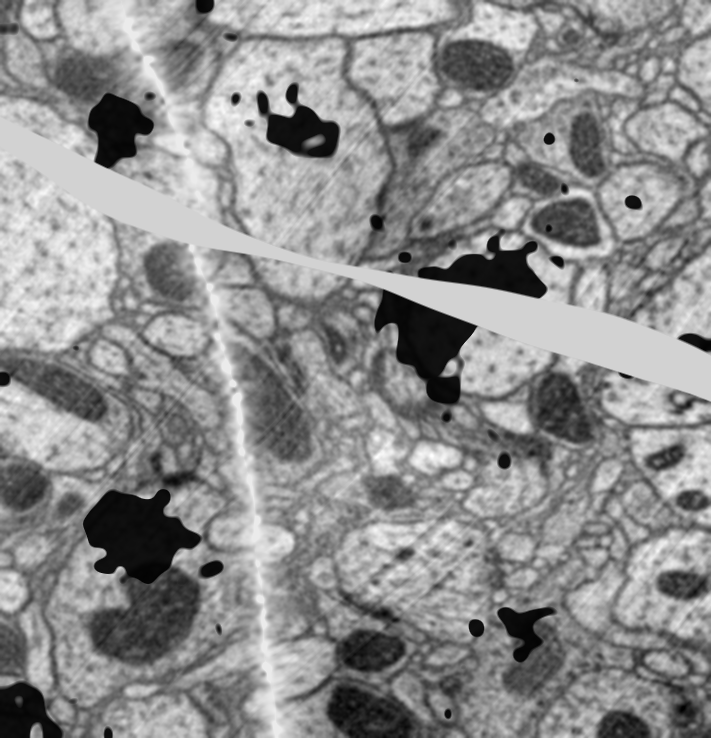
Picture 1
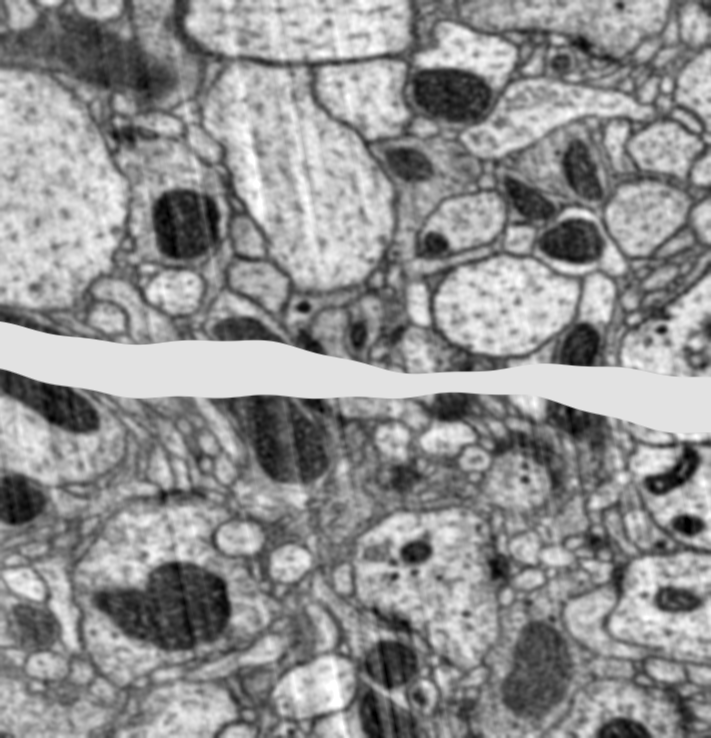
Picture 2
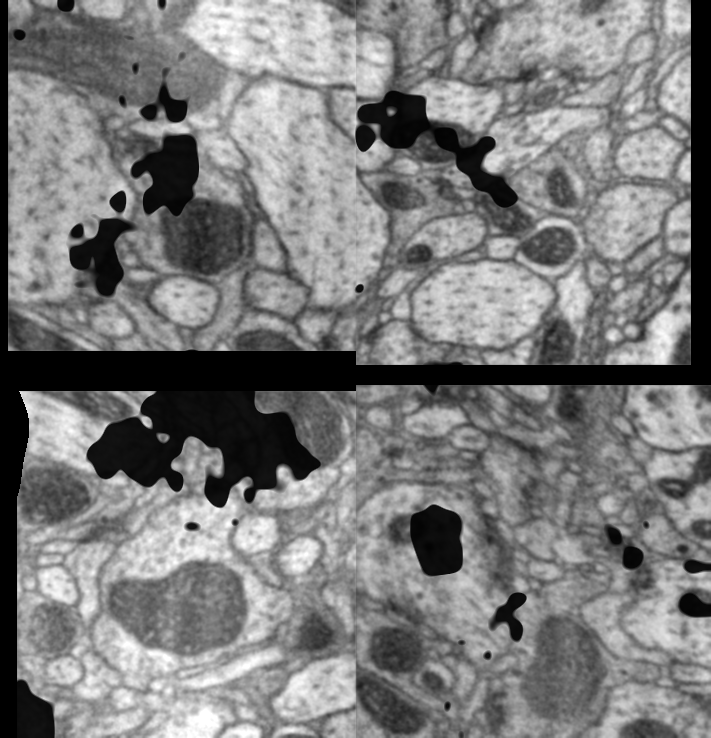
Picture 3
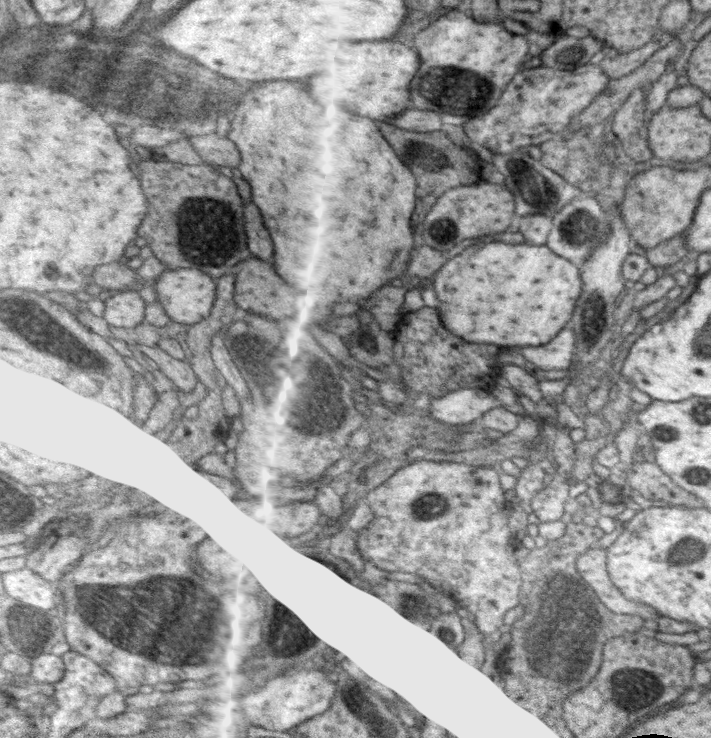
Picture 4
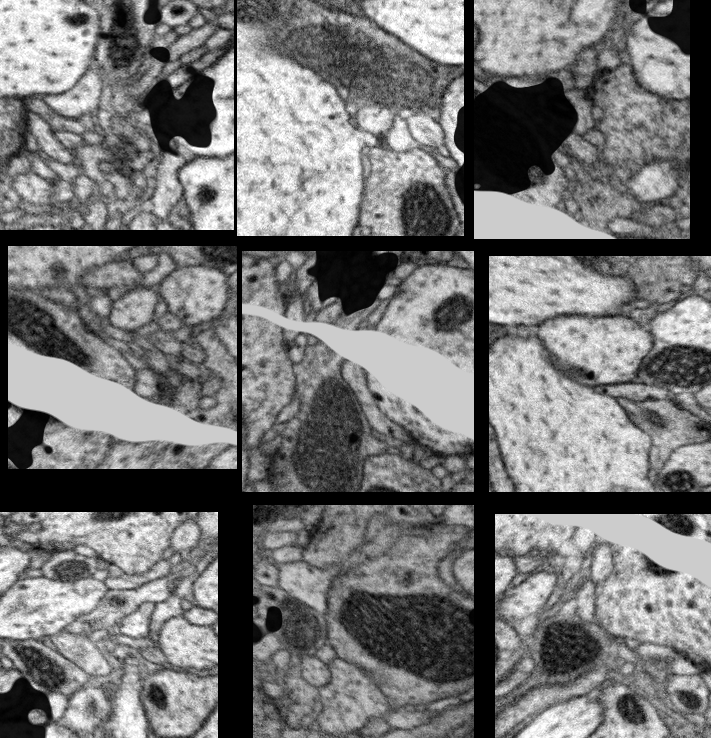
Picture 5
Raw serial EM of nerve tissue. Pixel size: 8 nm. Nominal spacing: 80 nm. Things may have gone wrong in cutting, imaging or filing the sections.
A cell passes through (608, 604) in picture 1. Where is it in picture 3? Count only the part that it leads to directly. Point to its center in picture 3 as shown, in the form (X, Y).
(601, 615)

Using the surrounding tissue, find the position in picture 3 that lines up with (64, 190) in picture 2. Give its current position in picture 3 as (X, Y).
(57, 191)

